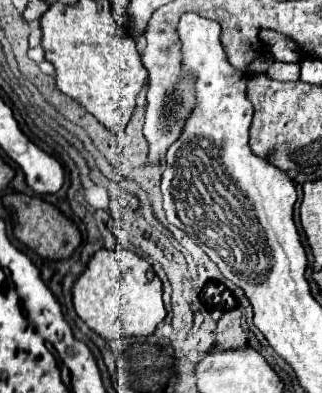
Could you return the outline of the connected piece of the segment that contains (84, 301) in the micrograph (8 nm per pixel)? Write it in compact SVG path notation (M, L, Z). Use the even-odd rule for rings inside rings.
M121 246L113 250L99 250L89 260L87 270L73 286L73 304L79 318L101 338L115 340L123 336L151 336L165 320L167 310L163 304L163 282L151 264Z

